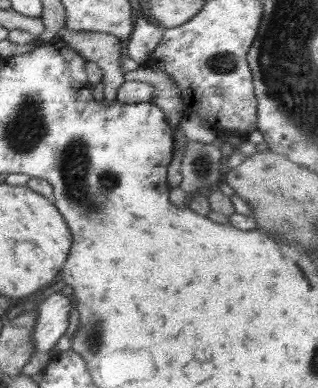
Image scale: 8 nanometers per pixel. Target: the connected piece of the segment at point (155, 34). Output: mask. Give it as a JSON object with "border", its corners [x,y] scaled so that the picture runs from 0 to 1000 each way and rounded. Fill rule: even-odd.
{"border":[[[450,44],[437,46],[418,67],[412,90],[393,106],[387,144],[412,147],[440,170],[453,168],[469,152],[469,139],[481,134],[481,124],[500,113],[513,82],[494,59],[475,62]]]}

